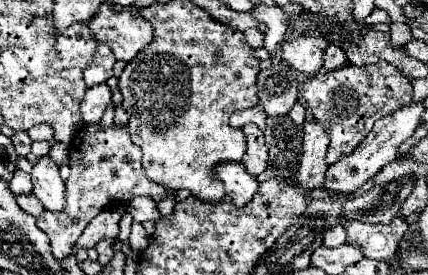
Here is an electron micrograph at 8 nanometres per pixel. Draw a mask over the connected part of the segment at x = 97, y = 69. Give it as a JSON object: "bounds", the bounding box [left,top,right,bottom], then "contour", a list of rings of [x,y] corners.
{"bounds":[84,43,116,87],"contour":[[[100,43],[94,51],[94,57],[90,61],[90,65],[84,69],[84,81],[88,87],[94,87],[96,83],[106,83],[112,77],[112,65],[114,65],[116,57],[110,51],[110,47],[106,47],[104,43]]]}

